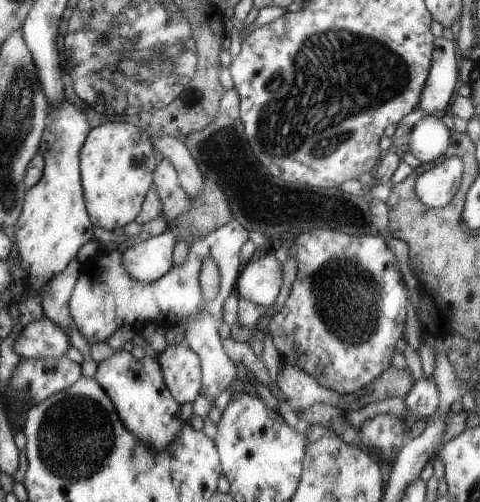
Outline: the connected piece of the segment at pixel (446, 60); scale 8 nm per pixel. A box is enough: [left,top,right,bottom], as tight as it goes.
[415,37,459,115]

